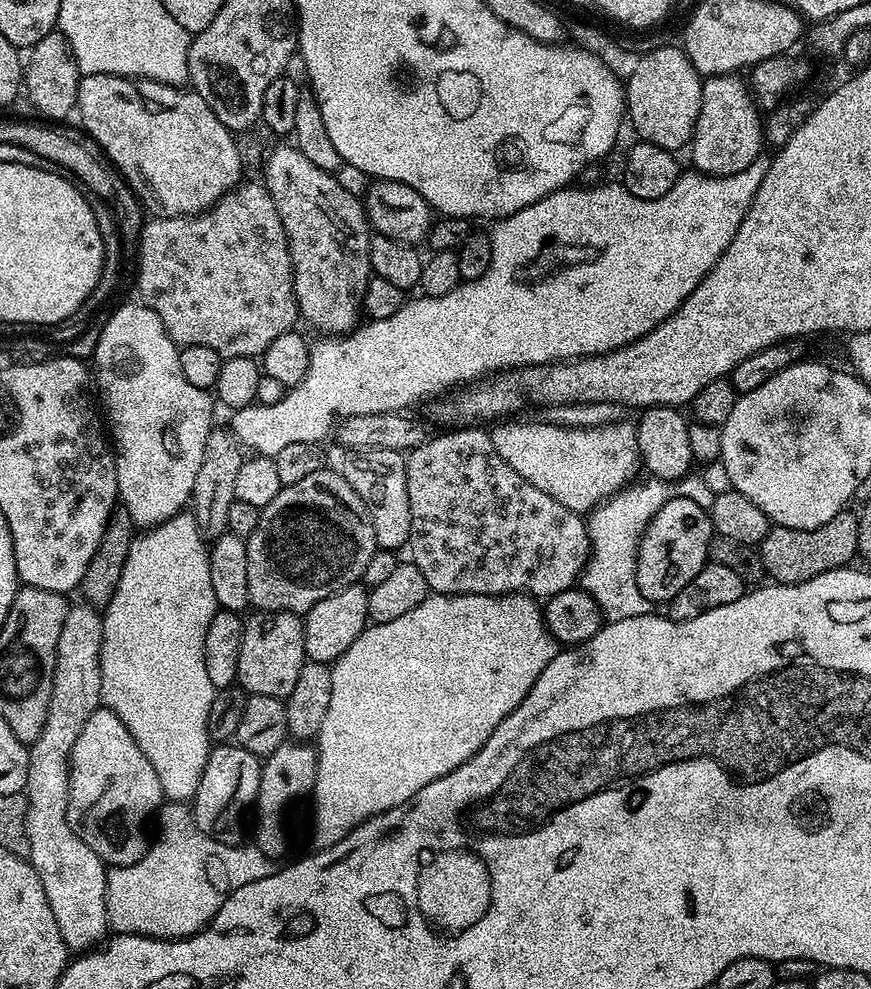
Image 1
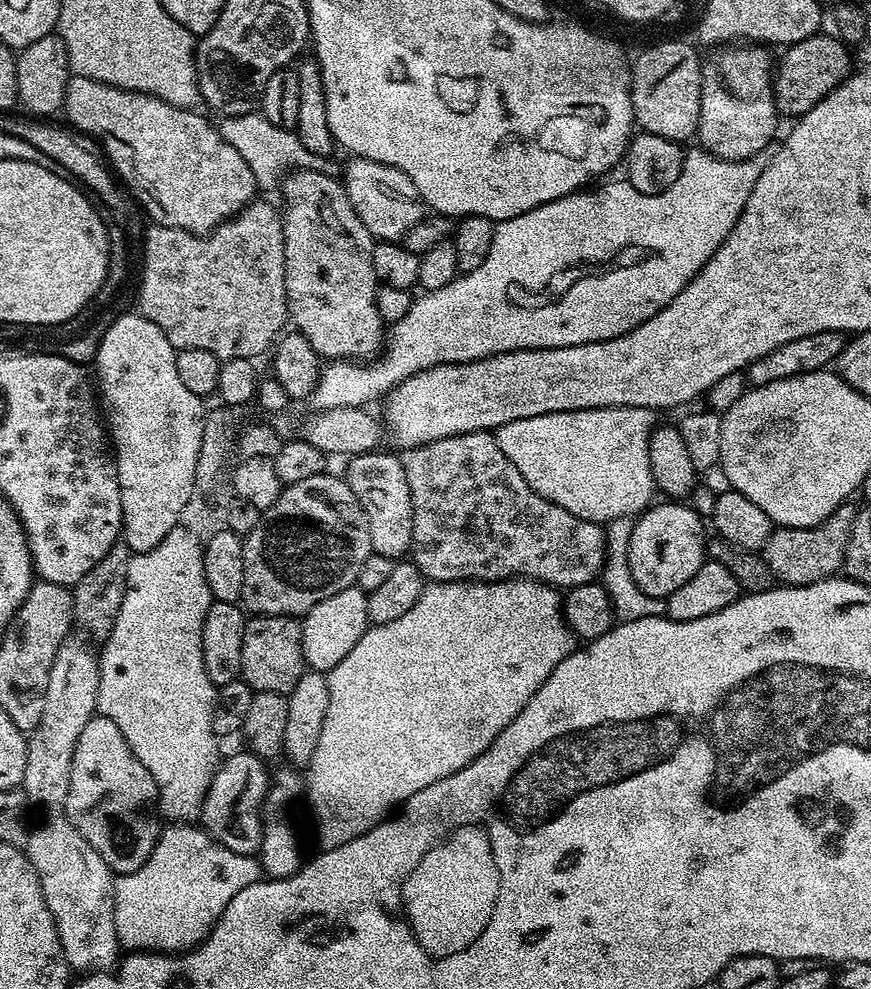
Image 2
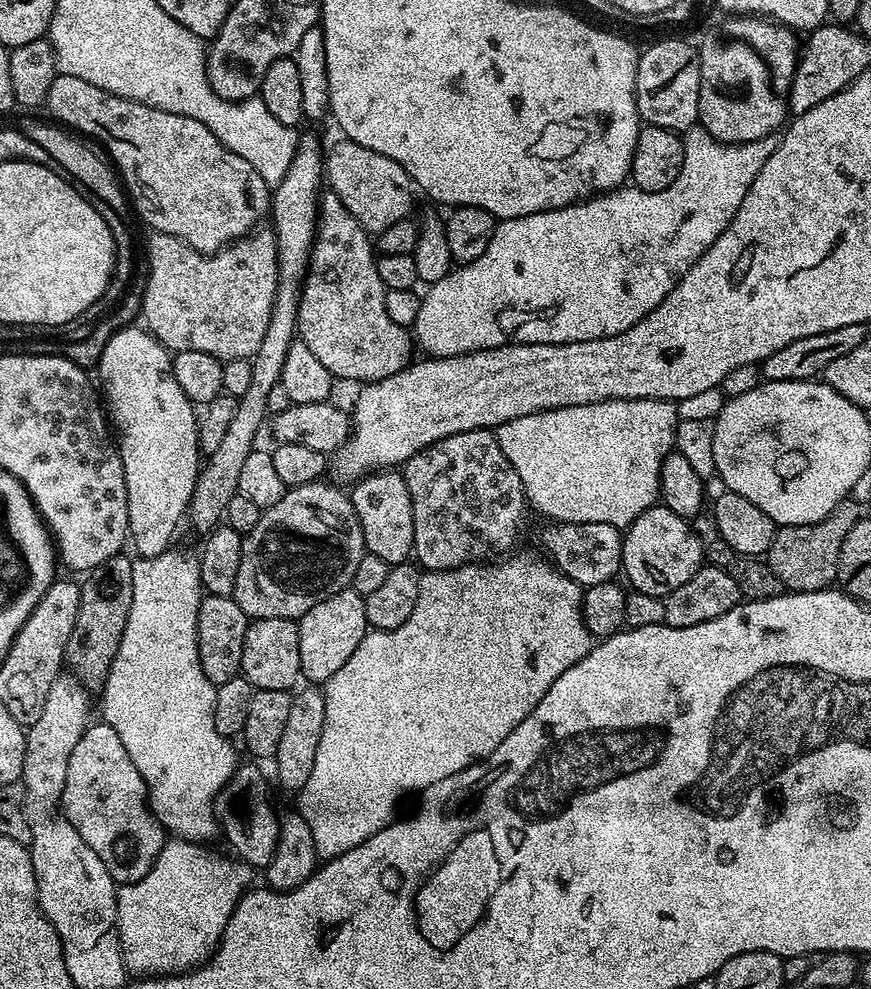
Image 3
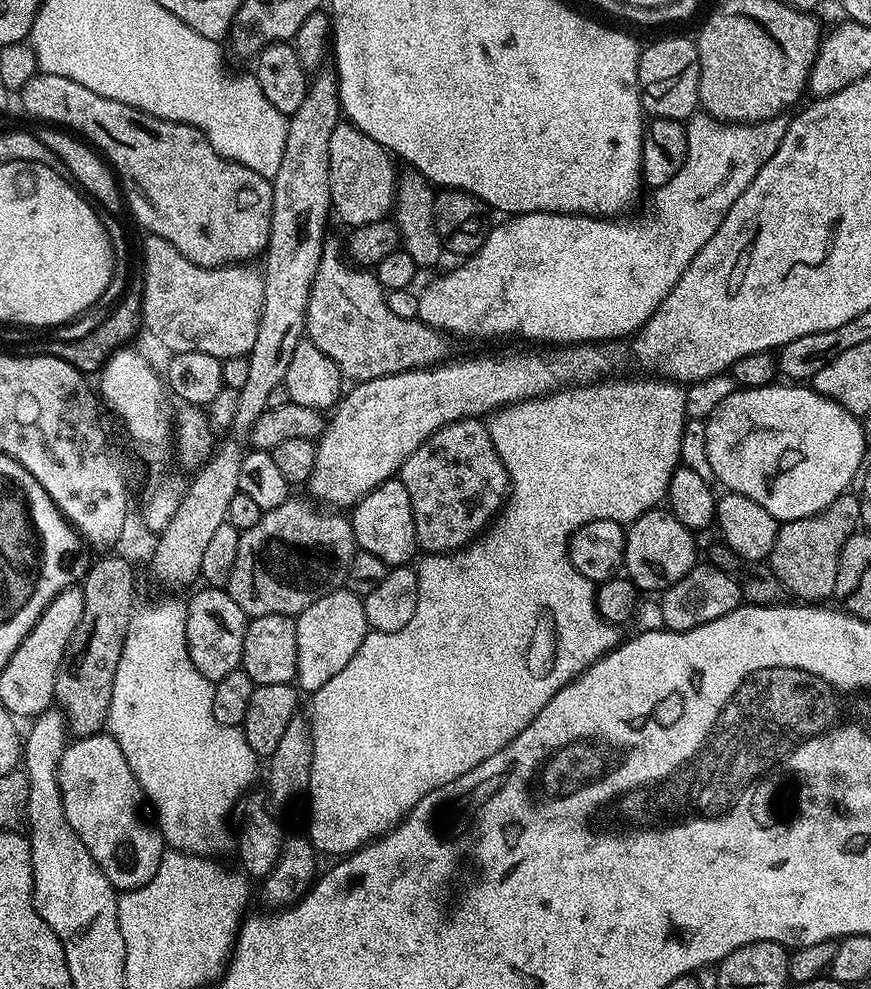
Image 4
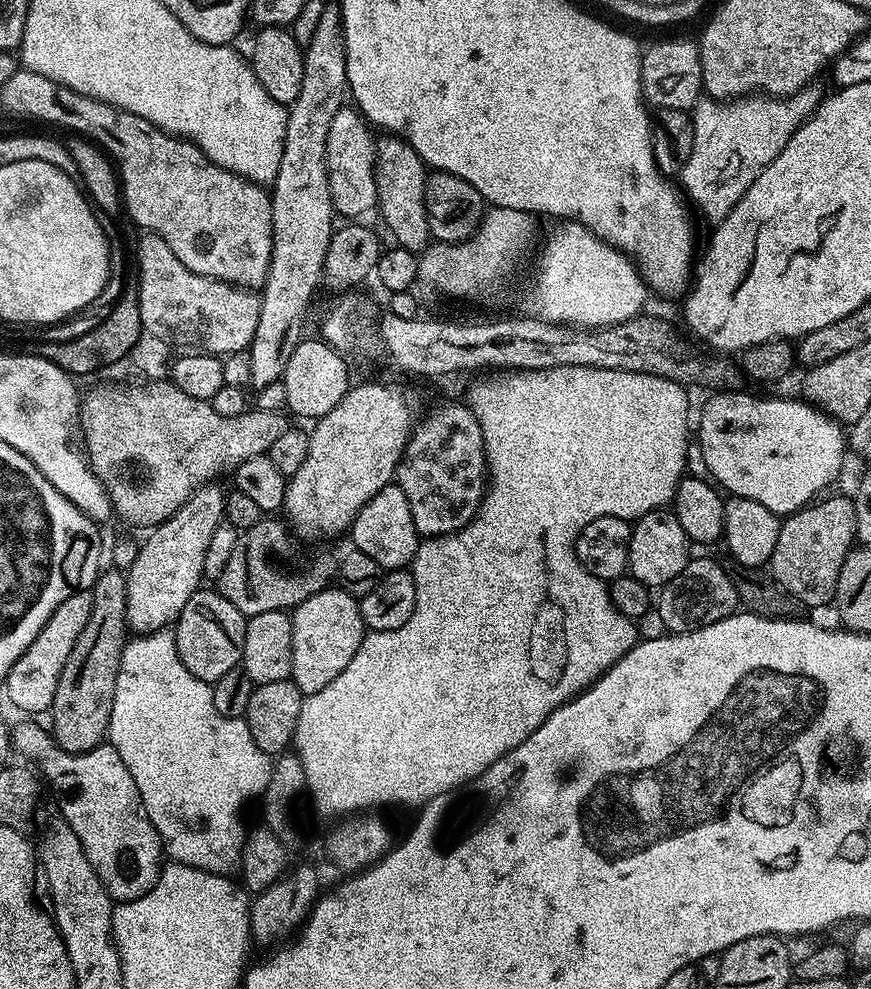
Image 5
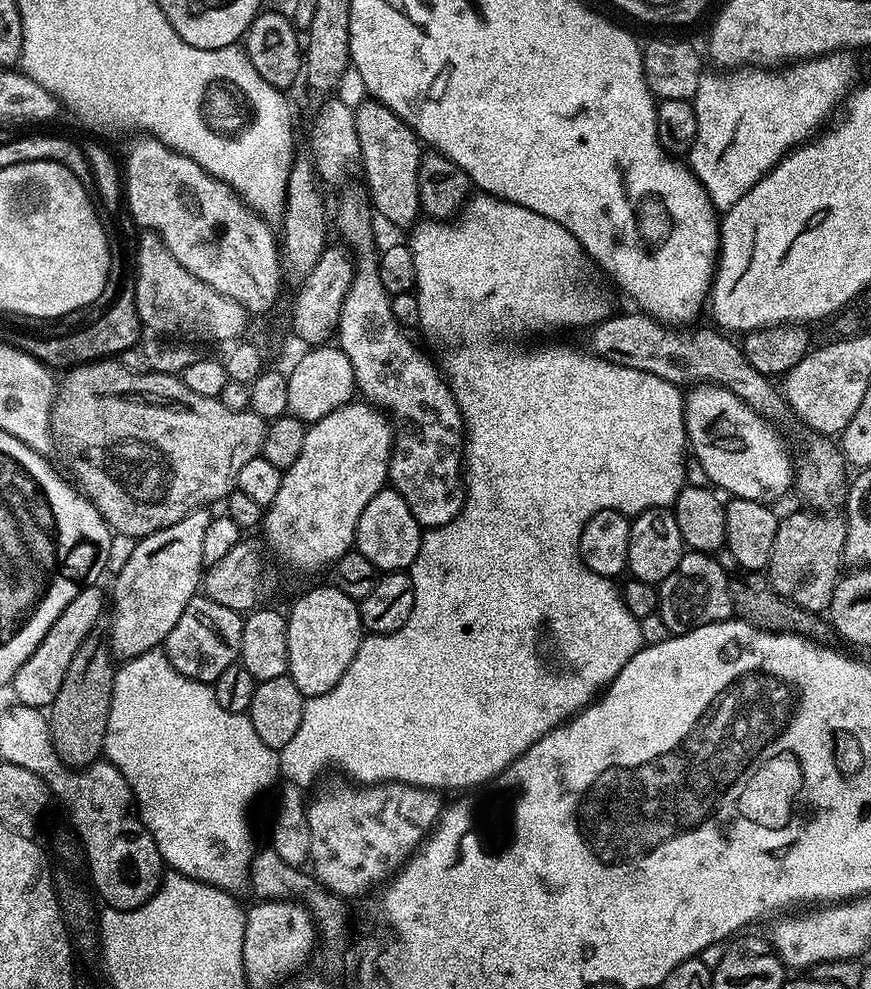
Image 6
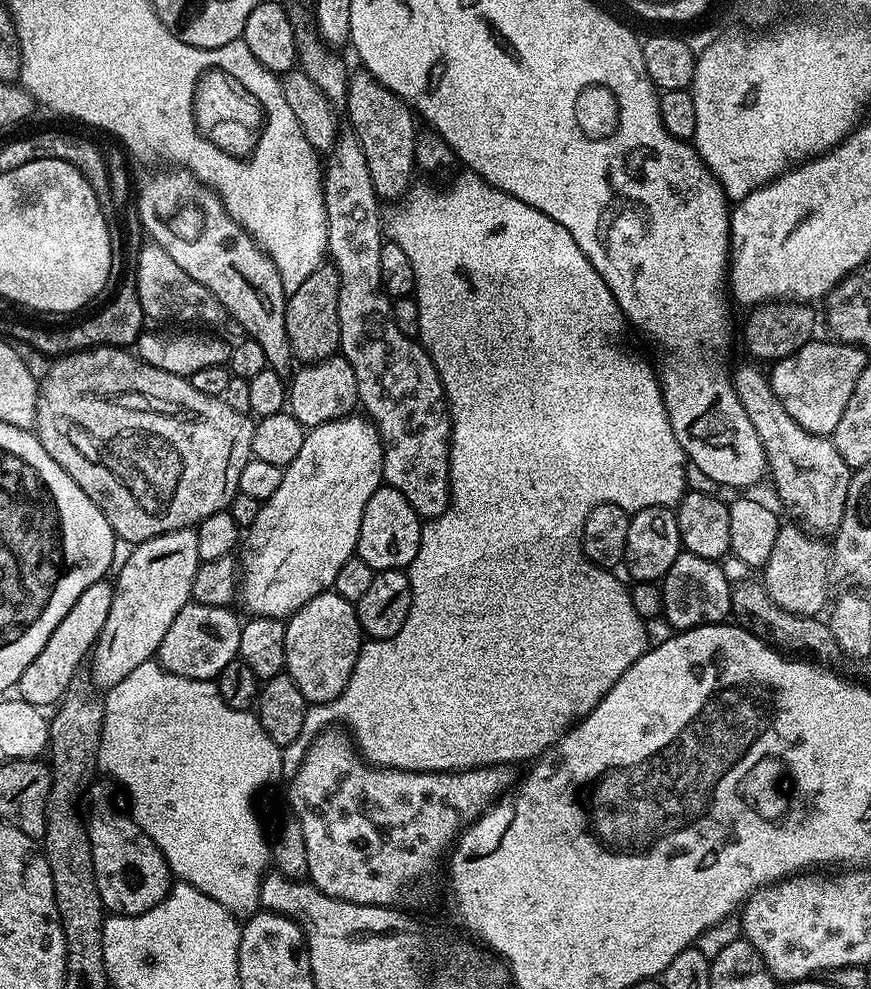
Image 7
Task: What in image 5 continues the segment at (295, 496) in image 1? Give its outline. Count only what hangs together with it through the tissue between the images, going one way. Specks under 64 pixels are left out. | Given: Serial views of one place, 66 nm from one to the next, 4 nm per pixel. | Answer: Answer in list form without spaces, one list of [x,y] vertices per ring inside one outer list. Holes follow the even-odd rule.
[[[261,518],[250,530],[240,533],[234,546],[234,554],[230,554],[230,562],[226,562],[226,570],[222,570],[218,581],[218,590],[245,616],[266,614],[266,610],[295,610],[306,598],[318,594],[329,587],[337,579],[338,556],[320,548],[311,552],[299,544],[301,541],[290,531],[289,525],[280,518]]]

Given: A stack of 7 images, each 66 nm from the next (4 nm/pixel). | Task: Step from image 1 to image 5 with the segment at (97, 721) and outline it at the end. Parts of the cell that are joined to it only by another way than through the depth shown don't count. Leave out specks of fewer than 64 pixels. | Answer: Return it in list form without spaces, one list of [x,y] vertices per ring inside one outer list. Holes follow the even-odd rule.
[[[20,724],[11,729],[10,732],[10,744],[13,749],[16,748],[25,756],[28,760],[33,760],[37,764],[35,767],[38,769],[39,775],[52,783],[52,788],[56,791],[56,800],[60,803],[59,815],[70,826],[70,830],[74,830],[74,834],[78,834],[78,838],[82,842],[82,850],[86,850],[86,858],[94,866],[94,870],[98,874],[98,878],[102,882],[102,886],[107,890],[109,896],[113,901],[119,902],[122,900],[133,900],[134,898],[142,898],[142,894],[146,894],[153,886],[158,882],[160,877],[160,869],[162,867],[162,841],[160,836],[156,832],[156,828],[149,822],[147,816],[144,814],[144,803],[142,798],[138,794],[138,786],[134,782],[134,778],[130,778],[130,770],[126,770],[126,762],[122,762],[122,758],[118,758],[118,750],[112,748],[111,743],[105,742],[98,745],[92,750],[86,750],[85,752],[67,752],[62,750],[56,744],[56,741],[47,727],[39,728],[36,724]]]

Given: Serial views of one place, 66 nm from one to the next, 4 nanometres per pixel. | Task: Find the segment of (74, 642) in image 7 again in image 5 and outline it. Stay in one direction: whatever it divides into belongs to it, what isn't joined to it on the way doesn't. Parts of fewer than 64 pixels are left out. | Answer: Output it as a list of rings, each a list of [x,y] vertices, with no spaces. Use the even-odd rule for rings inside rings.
[[[91,591],[70,594],[70,598],[66,598],[54,614],[50,614],[46,626],[38,630],[38,638],[26,646],[22,658],[14,662],[10,674],[2,682],[2,688],[18,711],[47,713],[51,709],[54,690],[58,690],[58,678],[62,678],[62,666],[66,666],[66,658],[70,658],[70,650],[74,650],[74,642],[78,642],[78,634],[82,634],[90,618],[91,606]]]

